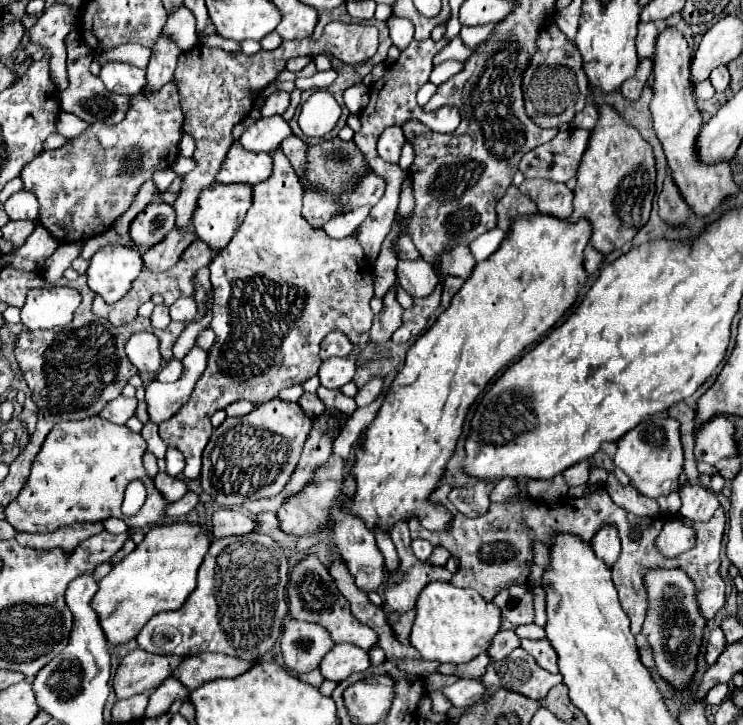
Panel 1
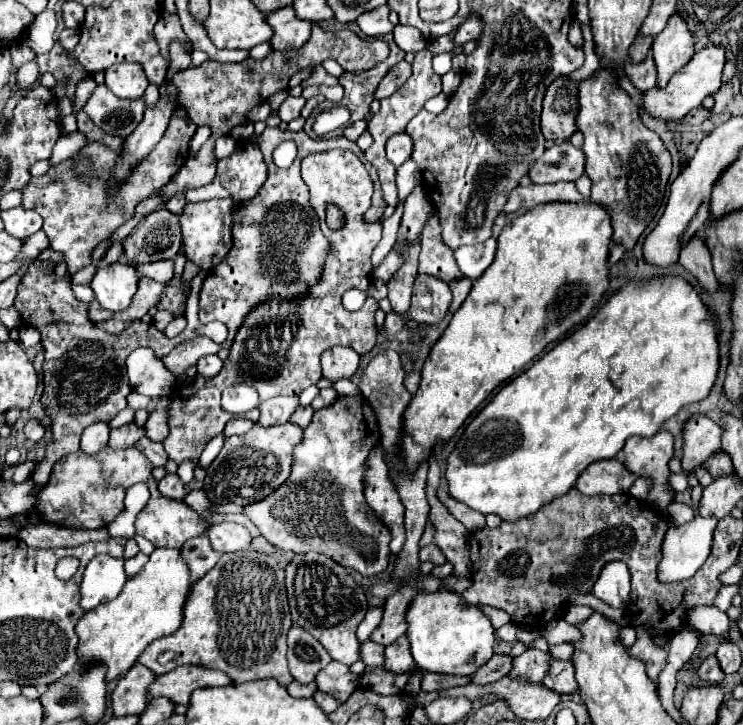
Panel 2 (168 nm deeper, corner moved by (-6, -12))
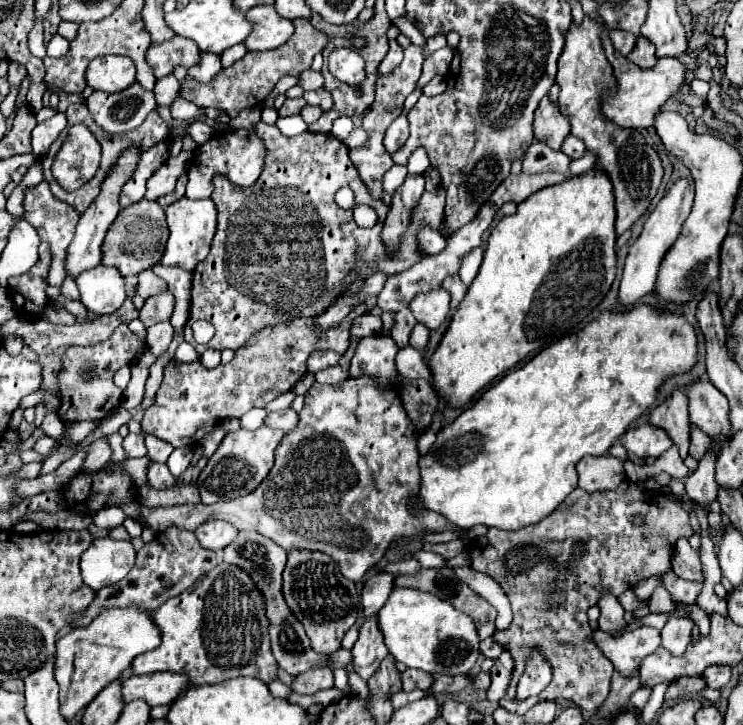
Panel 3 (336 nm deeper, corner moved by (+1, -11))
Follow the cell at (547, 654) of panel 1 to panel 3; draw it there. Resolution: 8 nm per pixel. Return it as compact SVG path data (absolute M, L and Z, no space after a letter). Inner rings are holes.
M502 653L496 659L494 667L490 669L490 673L492 673L492 685L488 689L488 699L490 701L500 701L506 695L512 671L514 671L514 659L512 659L512 655L510 653Z

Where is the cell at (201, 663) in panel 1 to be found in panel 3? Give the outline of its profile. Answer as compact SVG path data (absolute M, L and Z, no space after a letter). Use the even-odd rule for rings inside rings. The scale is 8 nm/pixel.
M154 673L154 675L132 675L124 679L122 697L126 703L144 699L150 707L170 705L188 689L190 677L184 673Z

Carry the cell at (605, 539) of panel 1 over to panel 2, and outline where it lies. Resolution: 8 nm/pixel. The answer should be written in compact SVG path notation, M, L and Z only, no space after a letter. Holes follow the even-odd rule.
M609 562L593 586L593 594L613 608L629 604L629 570L623 562Z

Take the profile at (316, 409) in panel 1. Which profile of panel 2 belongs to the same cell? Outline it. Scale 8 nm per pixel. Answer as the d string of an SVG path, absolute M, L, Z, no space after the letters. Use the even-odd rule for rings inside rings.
M311 406L297 408L297 410L293 412L293 416L291 416L291 422L293 422L293 424L297 424L299 428L305 428L305 426L309 424L311 416L313 416L313 408L311 408Z

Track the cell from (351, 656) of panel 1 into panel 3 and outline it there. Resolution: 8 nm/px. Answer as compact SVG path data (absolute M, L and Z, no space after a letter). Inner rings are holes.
M330 667L306 671L306 673L298 675L292 683L292 691L304 693L304 695L310 695L310 693L316 693L322 689L332 689L332 687L334 687L334 675L332 675Z

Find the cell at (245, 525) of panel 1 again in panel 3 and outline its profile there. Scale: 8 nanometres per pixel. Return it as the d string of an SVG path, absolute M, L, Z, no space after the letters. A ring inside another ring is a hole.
M212 519L212 521L204 523L202 527L198 527L196 537L204 549L220 551L220 549L228 547L238 537L238 529L226 521L214 521Z

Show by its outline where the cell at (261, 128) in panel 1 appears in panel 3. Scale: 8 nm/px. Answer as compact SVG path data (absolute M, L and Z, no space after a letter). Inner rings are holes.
M293 115L284 118L280 117L275 124L280 129L280 132L288 137L300 135L308 129L308 126L301 115Z

